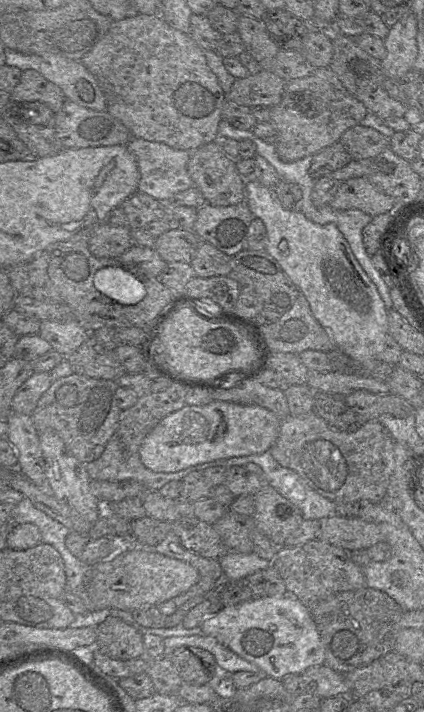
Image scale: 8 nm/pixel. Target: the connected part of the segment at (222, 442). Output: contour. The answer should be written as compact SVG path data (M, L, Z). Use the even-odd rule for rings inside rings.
M213 400L207 405L185 405L164 417L144 438L138 454L145 467L154 472L177 472L206 462L248 456L269 451L276 441L281 419L270 410L253 404Z

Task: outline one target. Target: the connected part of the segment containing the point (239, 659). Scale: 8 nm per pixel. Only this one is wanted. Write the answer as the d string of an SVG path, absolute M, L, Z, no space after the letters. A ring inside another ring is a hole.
M291 594L224 606L217 615L205 618L200 627L201 635L164 638L163 656L170 658L171 652L183 645L198 647L214 656L221 673L262 670L268 677L279 680L325 663L324 646L309 607Z

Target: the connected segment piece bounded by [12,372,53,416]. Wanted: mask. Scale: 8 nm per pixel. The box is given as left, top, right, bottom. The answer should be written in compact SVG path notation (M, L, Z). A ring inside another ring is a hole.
M34 373L16 392L12 401L12 412L32 416L41 396L52 383L50 373Z

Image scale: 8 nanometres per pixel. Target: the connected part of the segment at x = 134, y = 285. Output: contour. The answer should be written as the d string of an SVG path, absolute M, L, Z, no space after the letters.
M104 267L94 276L94 286L112 300L131 305L141 301L146 288L132 273L119 267Z

